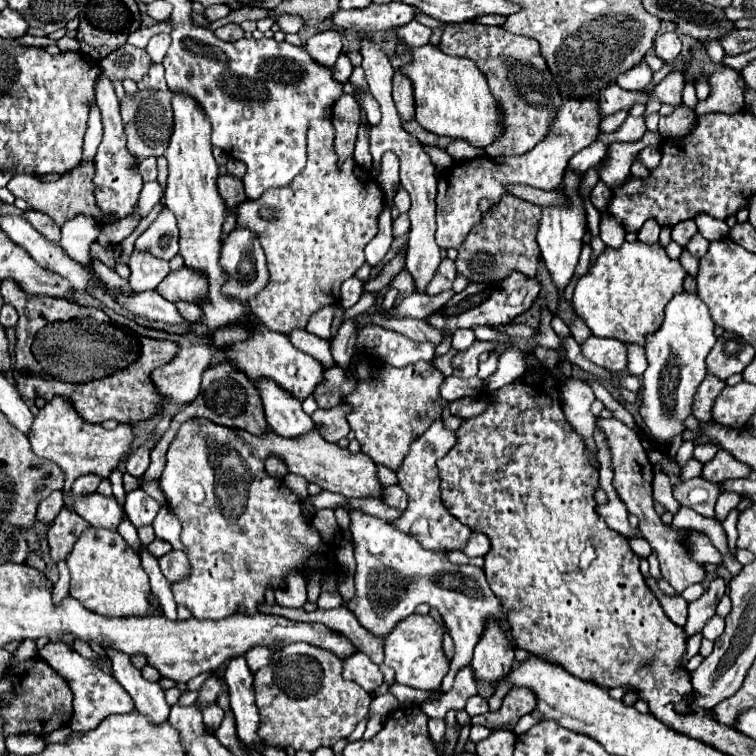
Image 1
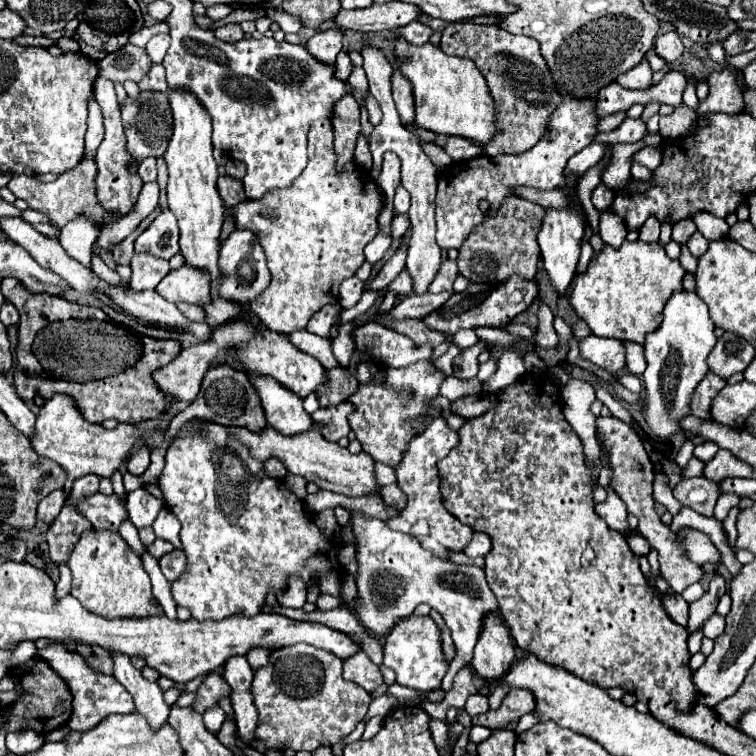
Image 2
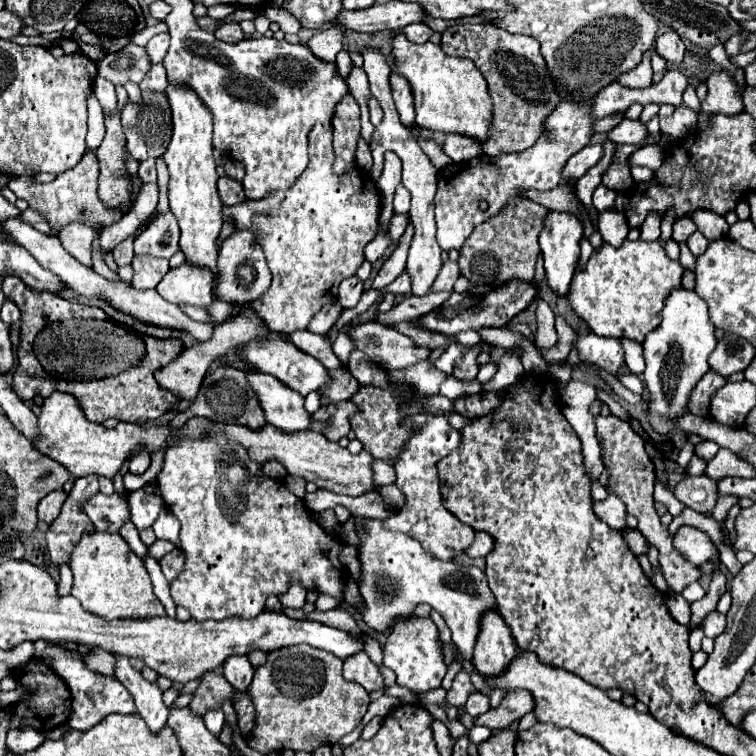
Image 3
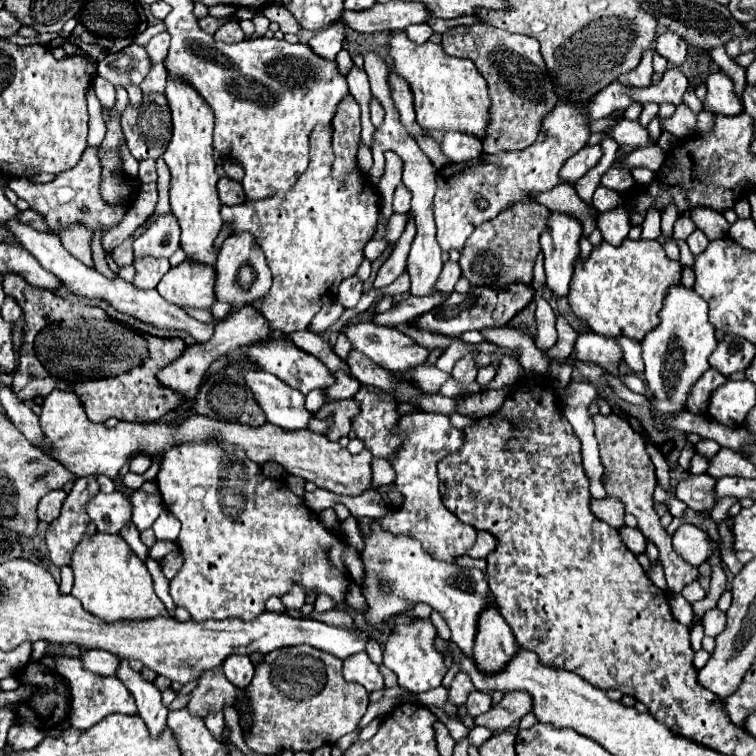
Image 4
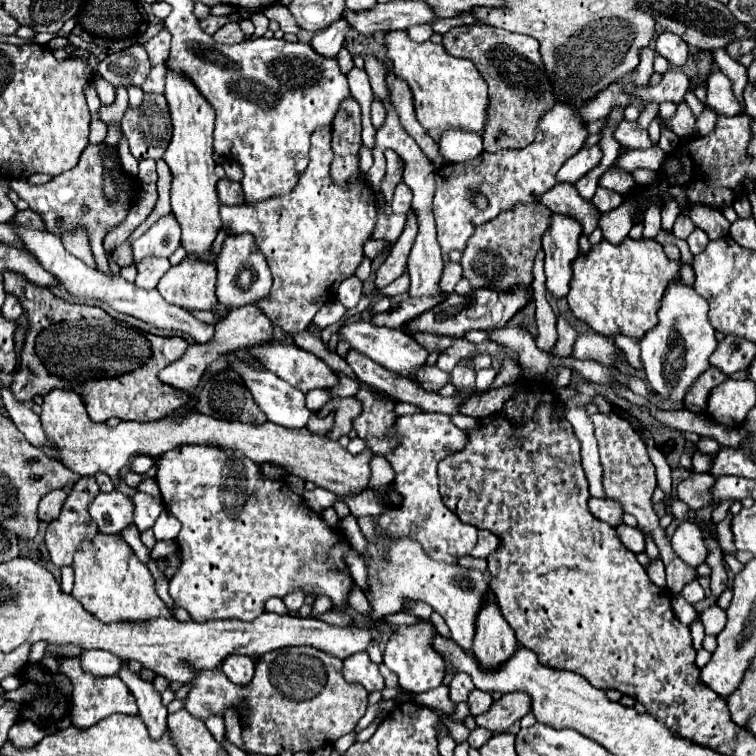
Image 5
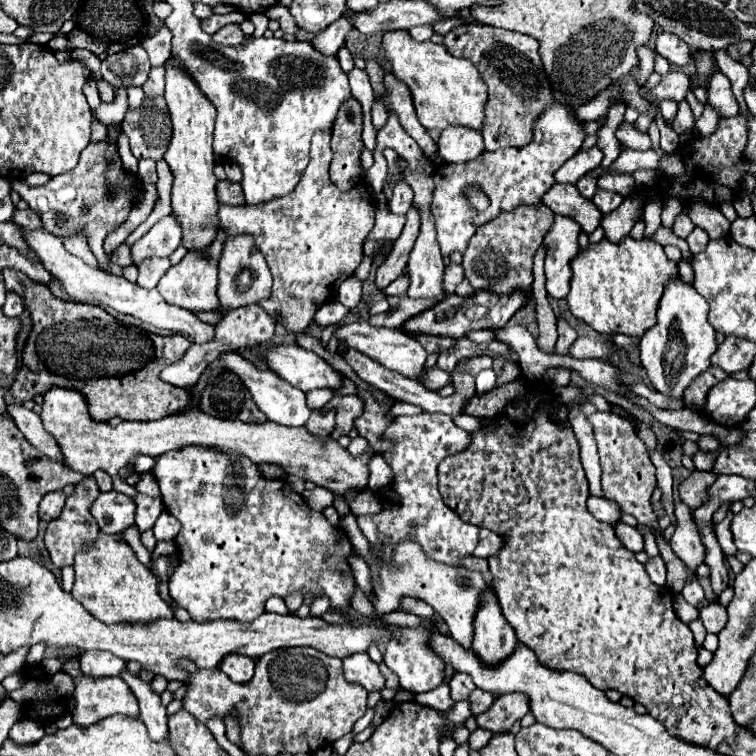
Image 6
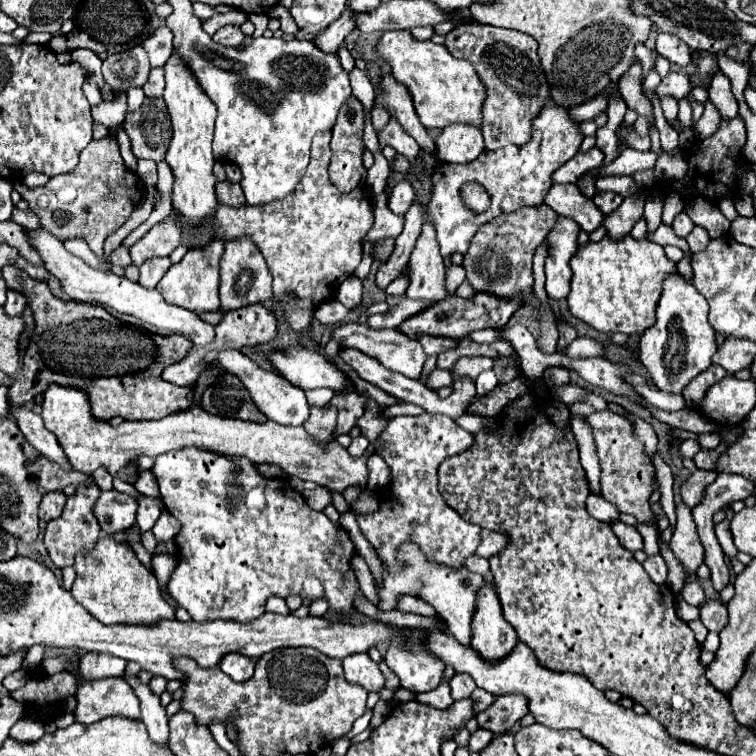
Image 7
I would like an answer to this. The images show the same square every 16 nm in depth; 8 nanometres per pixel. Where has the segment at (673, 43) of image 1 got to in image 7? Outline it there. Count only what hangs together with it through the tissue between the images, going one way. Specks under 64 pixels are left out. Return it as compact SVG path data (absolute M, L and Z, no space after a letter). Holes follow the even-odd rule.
M658 34L656 50L664 56L672 66L686 66L690 62L690 48L672 34Z

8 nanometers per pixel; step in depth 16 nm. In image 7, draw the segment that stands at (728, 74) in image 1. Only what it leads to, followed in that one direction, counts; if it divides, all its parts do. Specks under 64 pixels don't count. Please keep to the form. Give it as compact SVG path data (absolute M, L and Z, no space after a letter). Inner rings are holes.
M716 72L712 76L708 88L708 100L718 108L718 112L724 118L732 118L738 114L738 102L730 90L730 80L722 72Z

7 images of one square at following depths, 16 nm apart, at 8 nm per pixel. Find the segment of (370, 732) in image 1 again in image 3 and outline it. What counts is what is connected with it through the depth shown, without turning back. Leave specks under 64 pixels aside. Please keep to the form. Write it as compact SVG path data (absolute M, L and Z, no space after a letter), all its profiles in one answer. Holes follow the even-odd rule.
M376 716L374 717L365 727L360 736L361 740L370 740L372 739L378 730L381 727L381 721L383 720L382 717Z

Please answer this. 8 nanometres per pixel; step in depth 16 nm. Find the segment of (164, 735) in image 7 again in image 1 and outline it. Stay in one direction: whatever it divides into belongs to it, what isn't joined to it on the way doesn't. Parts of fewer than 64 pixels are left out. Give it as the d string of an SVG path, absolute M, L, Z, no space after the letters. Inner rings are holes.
M104 648L104 652L112 660L114 678L132 696L136 710L154 724L164 722L170 712L170 706L166 704L166 698L164 698L164 688L158 682L152 684L152 682L144 680L140 670L136 670L132 666L128 654L124 654L116 648Z

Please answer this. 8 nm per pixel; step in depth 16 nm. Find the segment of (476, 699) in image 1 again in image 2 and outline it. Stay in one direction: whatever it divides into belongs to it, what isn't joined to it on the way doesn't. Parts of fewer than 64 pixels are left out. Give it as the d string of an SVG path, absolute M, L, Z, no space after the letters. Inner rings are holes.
M474 694L468 698L466 702L466 708L464 708L470 716L478 716L478 714L484 714L488 710L488 698L482 696L482 694Z

